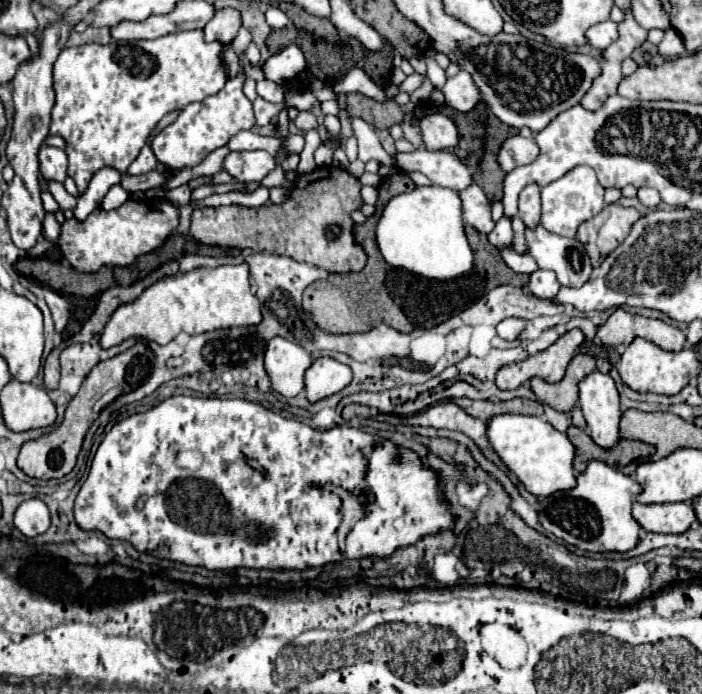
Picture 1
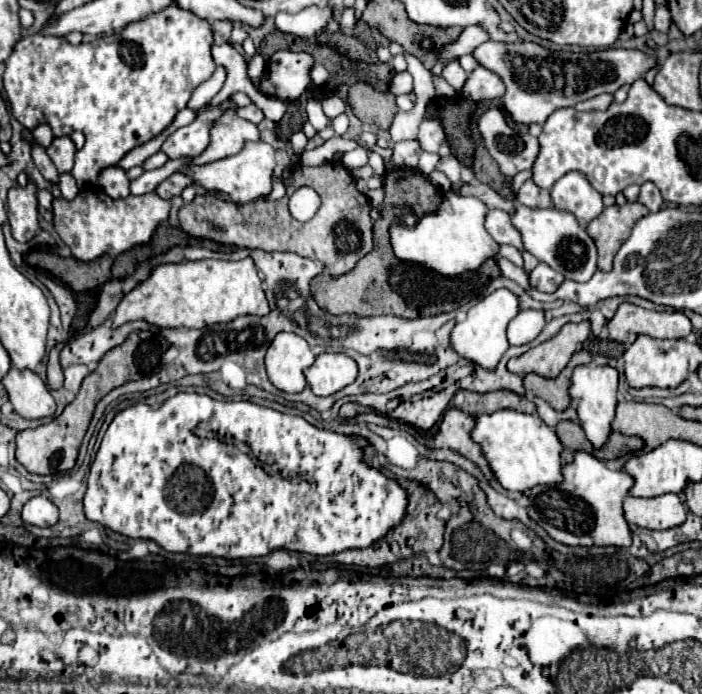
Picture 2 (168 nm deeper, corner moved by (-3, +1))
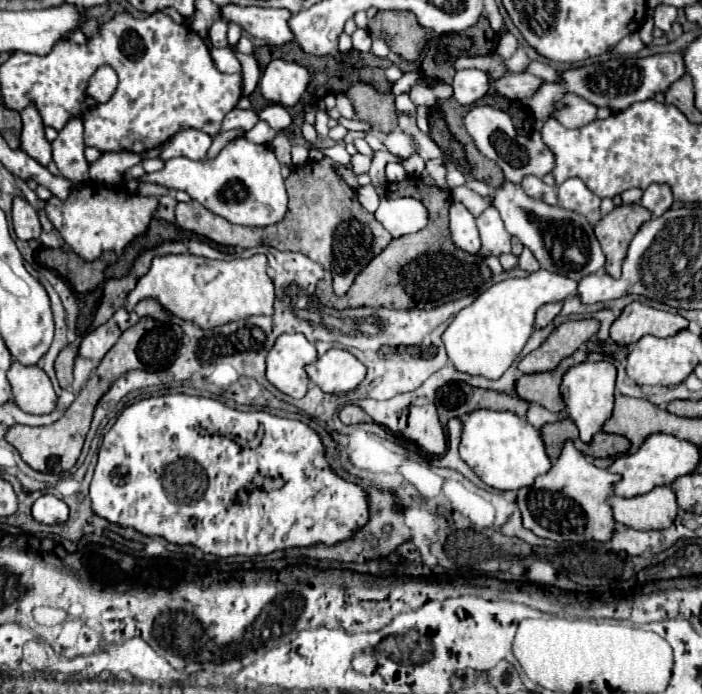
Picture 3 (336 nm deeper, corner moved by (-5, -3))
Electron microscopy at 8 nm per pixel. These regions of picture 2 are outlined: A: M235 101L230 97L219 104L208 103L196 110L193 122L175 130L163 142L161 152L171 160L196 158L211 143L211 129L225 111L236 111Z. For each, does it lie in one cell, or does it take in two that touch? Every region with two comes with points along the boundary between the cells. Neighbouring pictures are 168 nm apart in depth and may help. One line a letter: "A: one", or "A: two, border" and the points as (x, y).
A: one

